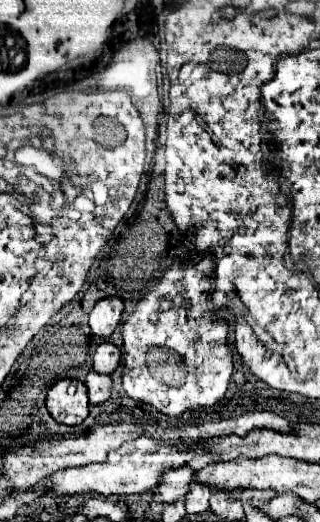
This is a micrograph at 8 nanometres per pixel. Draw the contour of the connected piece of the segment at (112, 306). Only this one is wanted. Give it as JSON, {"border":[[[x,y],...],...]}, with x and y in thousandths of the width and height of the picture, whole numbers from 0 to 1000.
{"border":[[[331,569],[331,573],[313,573],[294,592],[281,596],[281,630],[294,642],[313,642],[313,646],[344,646],[375,615],[375,603],[381,603],[381,573],[375,569]]]}

